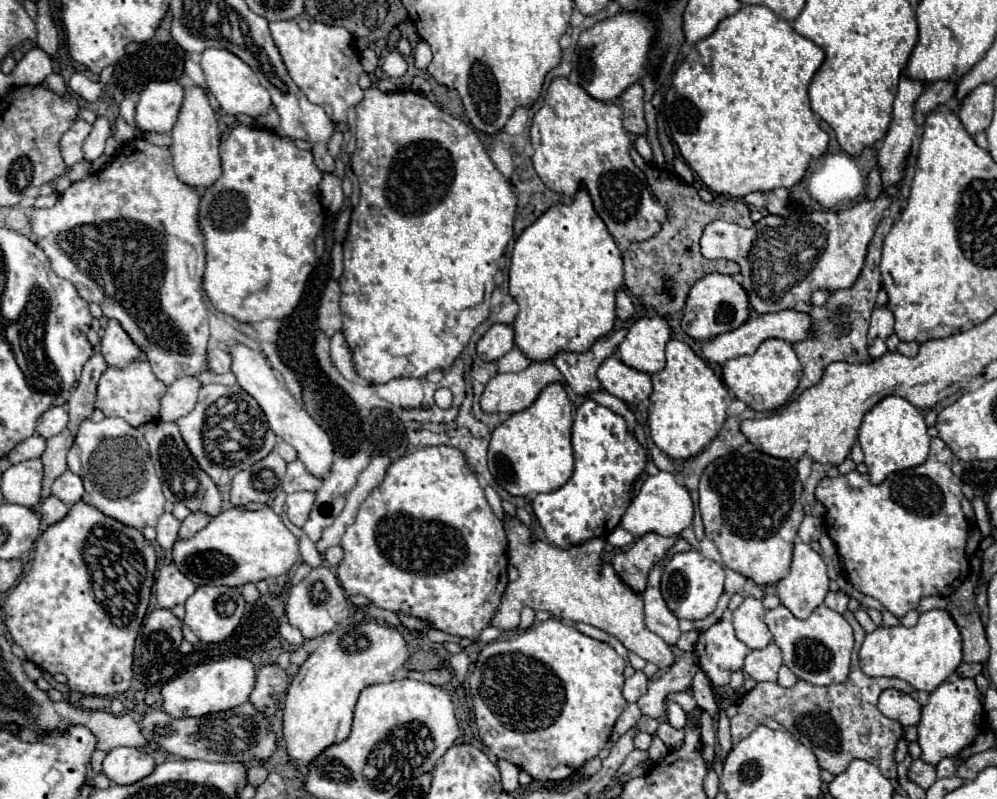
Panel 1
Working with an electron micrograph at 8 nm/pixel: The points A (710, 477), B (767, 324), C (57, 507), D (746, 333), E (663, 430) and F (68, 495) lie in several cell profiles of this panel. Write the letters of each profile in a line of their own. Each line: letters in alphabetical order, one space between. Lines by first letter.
A
B D
C
E
F

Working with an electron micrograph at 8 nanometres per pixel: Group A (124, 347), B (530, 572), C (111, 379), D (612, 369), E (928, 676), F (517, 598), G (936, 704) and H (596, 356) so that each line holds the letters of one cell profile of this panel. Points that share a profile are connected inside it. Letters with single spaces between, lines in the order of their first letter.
A
B F
C
D
E
G
H

